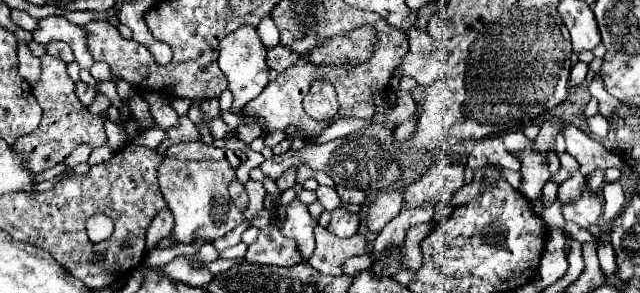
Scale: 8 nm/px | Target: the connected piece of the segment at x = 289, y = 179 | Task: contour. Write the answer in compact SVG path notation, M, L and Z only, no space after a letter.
M290 167L280 179L276 179L276 185L284 191L284 189L290 189L292 185L296 185L296 167Z

